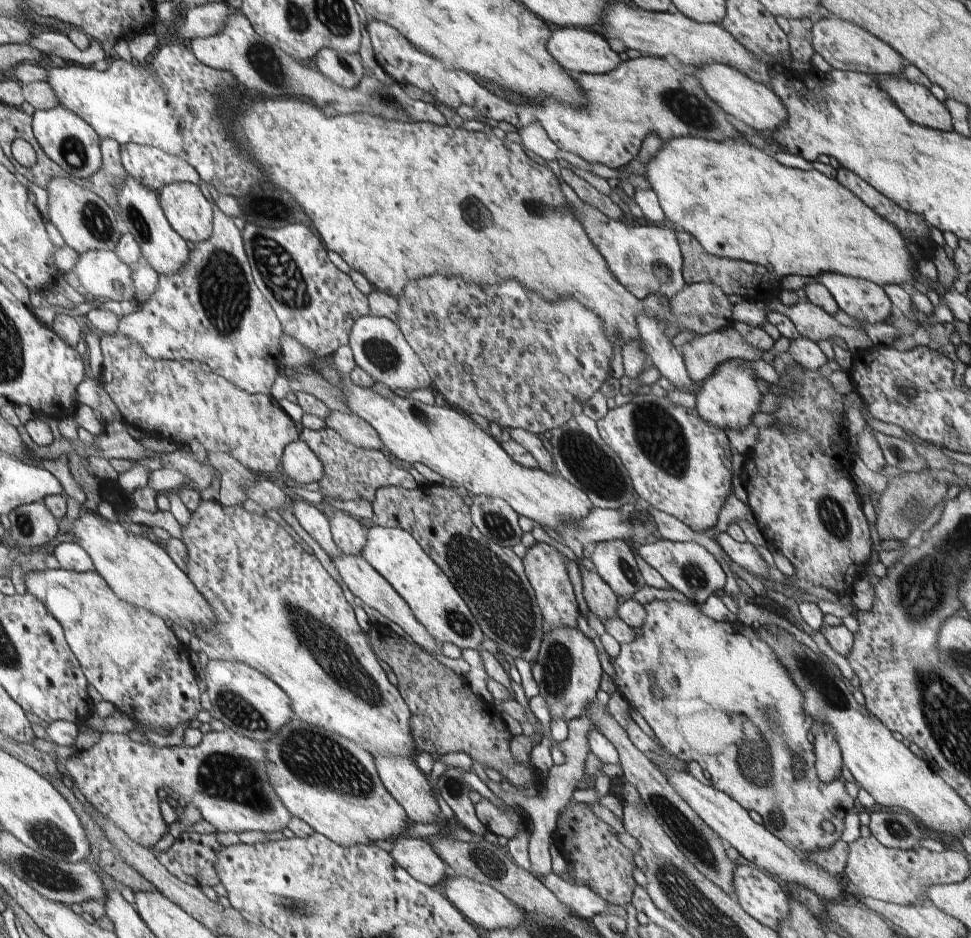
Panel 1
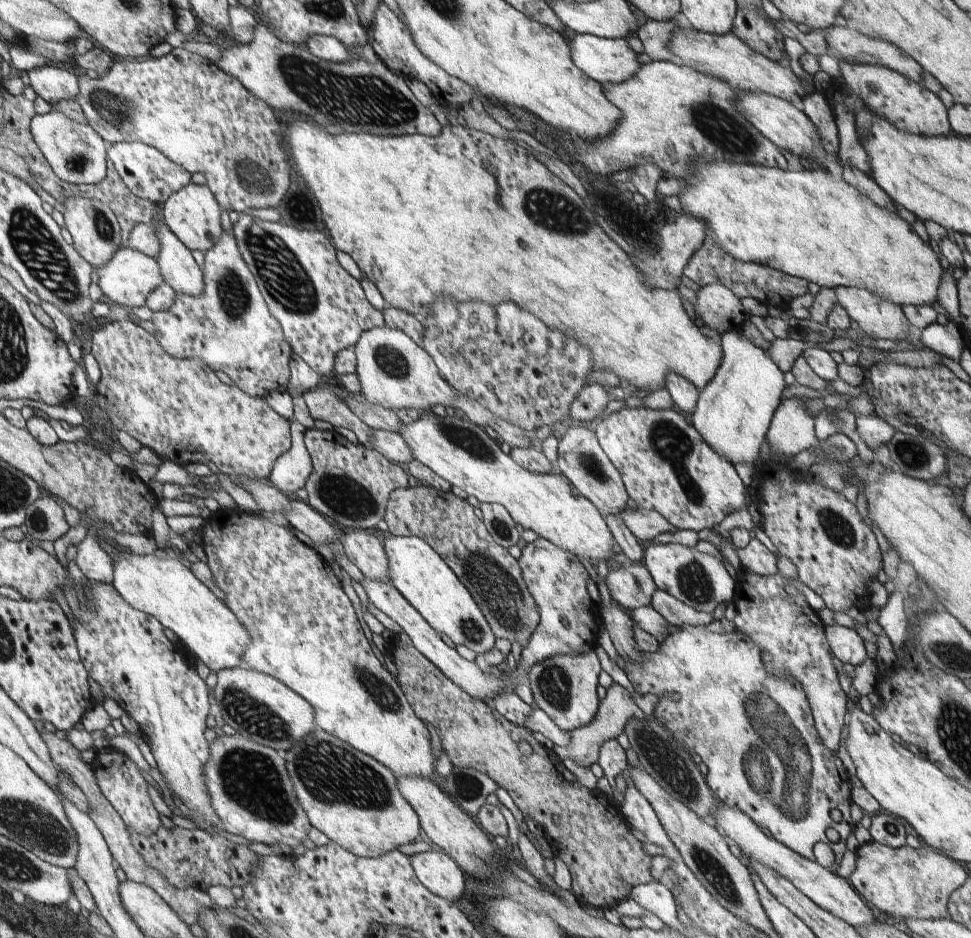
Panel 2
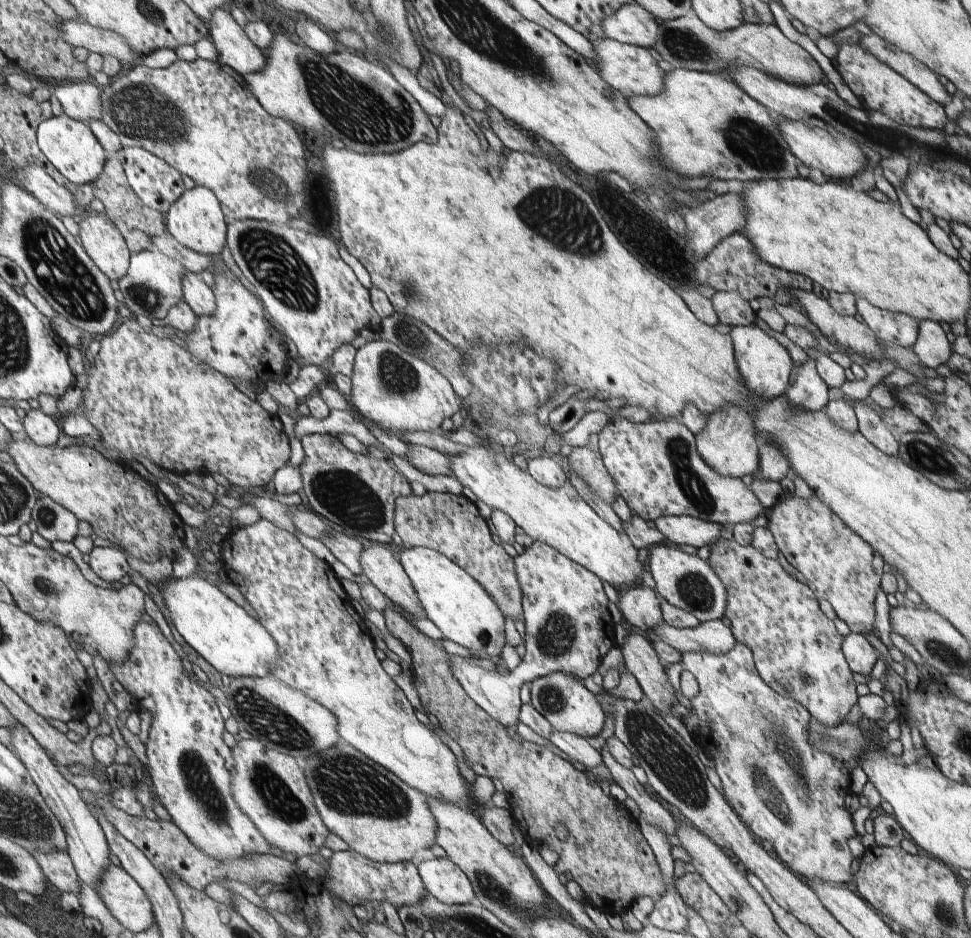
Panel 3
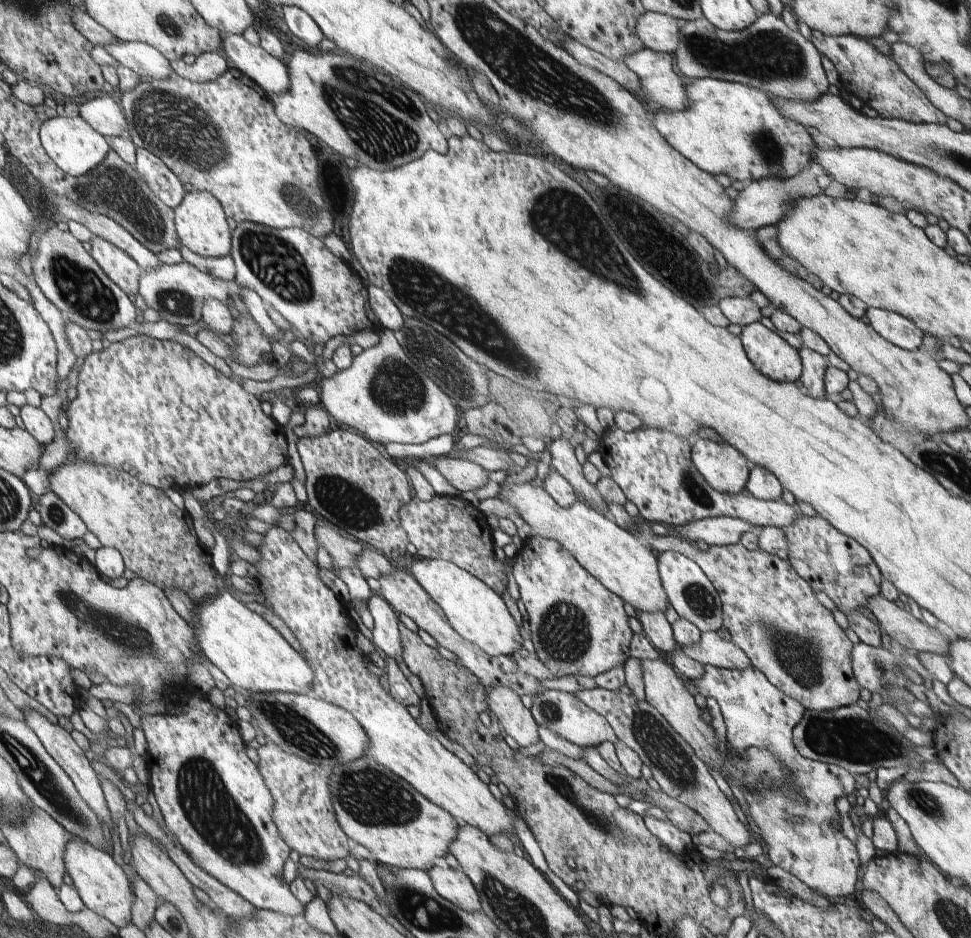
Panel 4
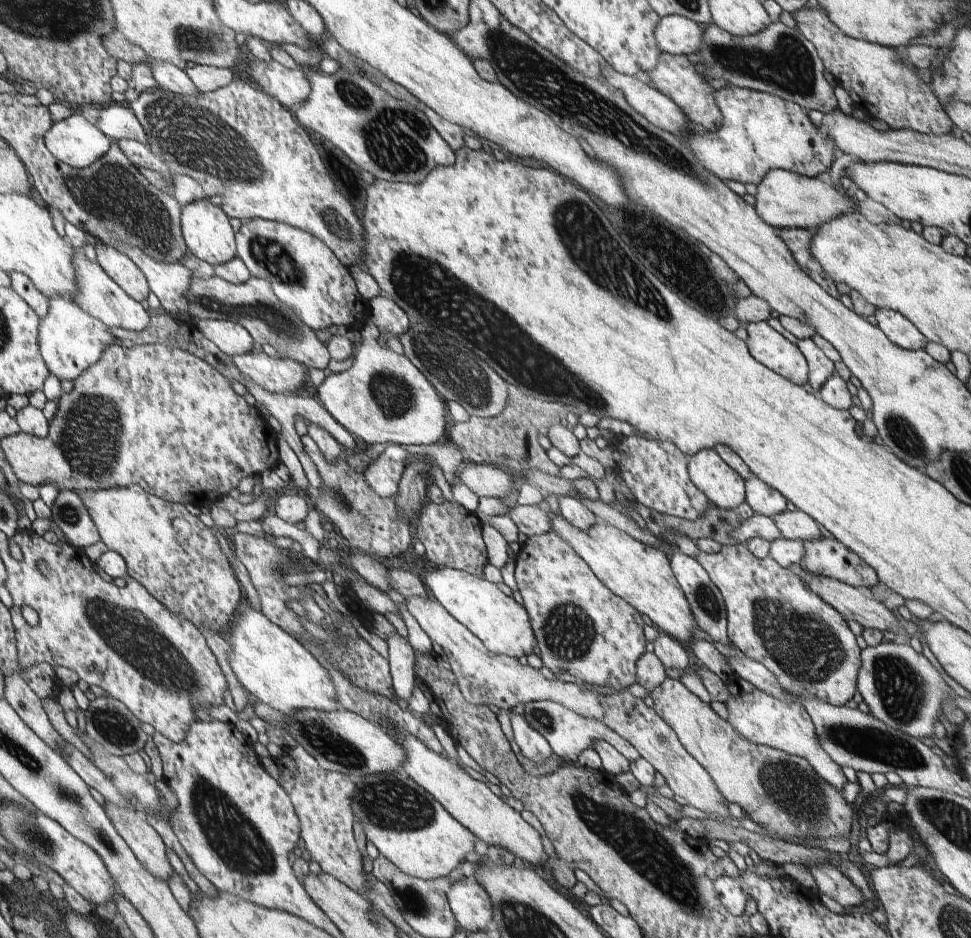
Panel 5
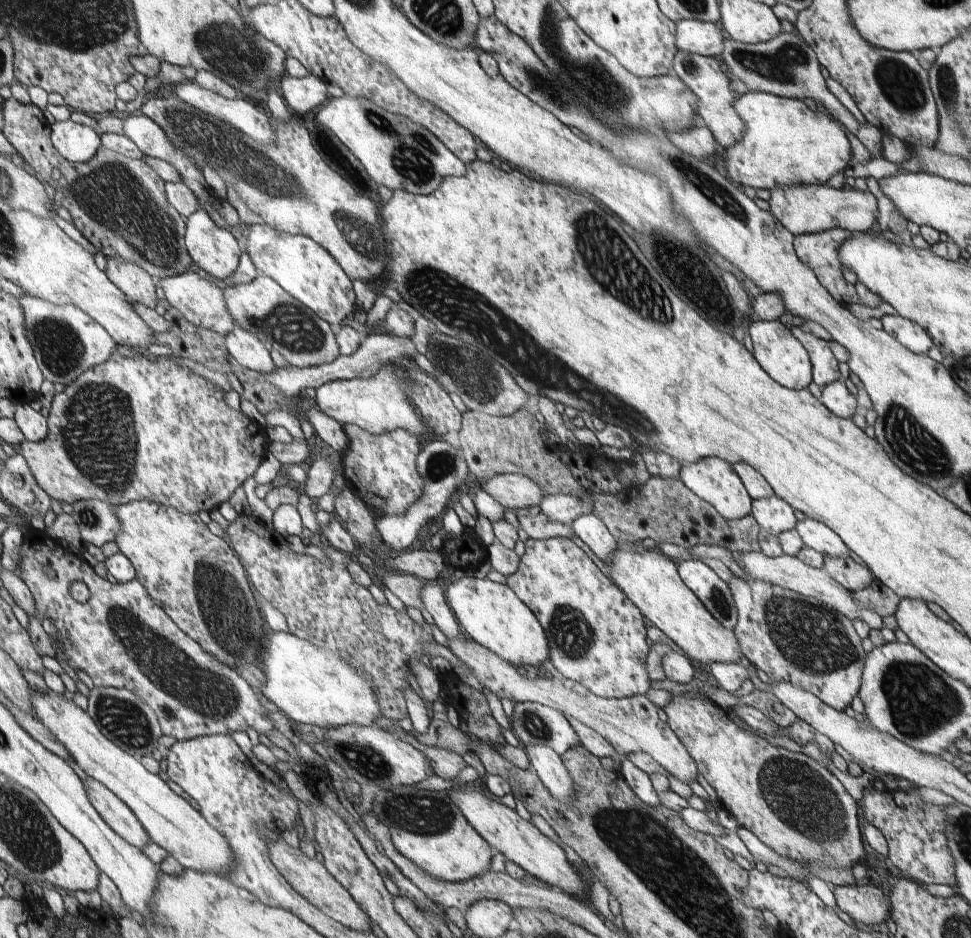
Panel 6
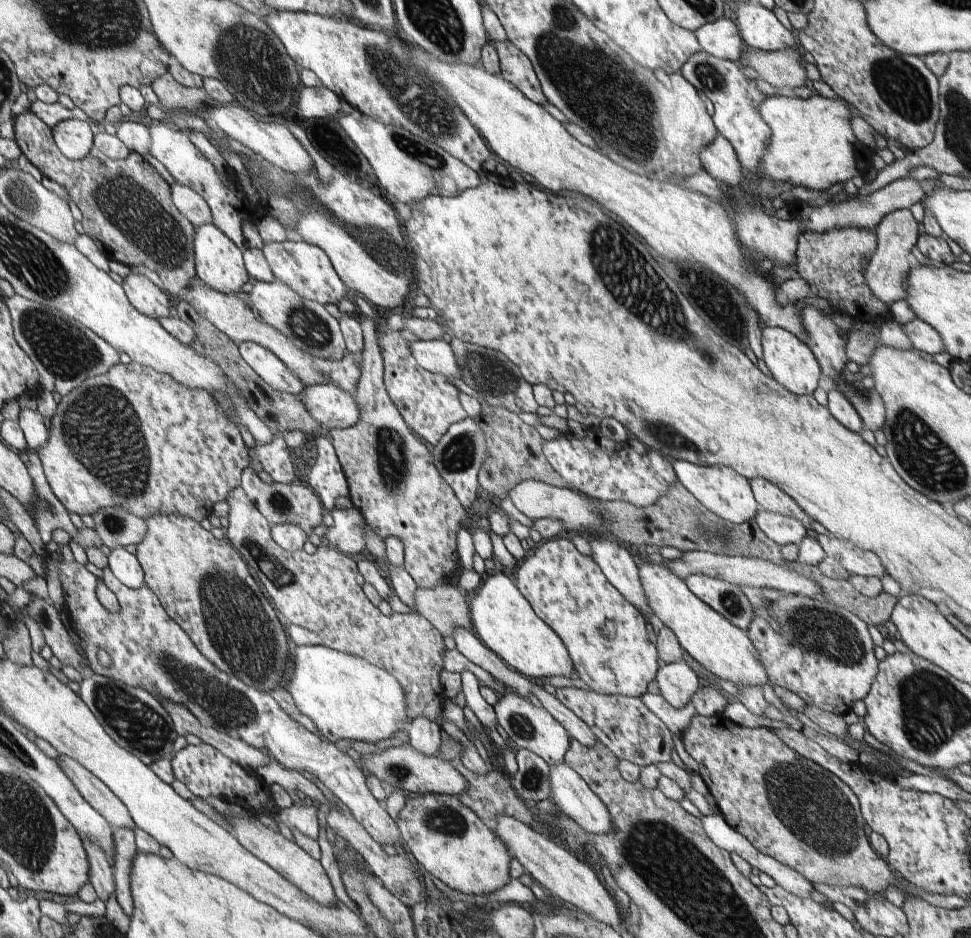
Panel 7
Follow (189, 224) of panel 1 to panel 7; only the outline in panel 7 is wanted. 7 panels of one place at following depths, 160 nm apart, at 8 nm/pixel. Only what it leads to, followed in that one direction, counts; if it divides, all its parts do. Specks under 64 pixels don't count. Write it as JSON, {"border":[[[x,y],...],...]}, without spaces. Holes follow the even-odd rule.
{"border":[[[210,223],[198,227],[197,238],[194,242],[195,257],[197,258],[198,282],[204,283],[212,290],[228,294],[242,291],[242,286],[250,280],[242,252],[234,246],[233,239],[230,239],[216,225]]]}

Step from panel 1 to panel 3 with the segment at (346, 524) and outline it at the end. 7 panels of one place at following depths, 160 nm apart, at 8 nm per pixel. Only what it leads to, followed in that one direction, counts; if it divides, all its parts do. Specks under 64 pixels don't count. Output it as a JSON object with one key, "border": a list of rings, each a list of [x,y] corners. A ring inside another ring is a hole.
{"border":[[[365,542],[363,547],[361,567],[372,585],[394,606],[399,606],[414,618],[426,618],[425,608],[402,562],[396,560],[396,556],[380,543]]]}

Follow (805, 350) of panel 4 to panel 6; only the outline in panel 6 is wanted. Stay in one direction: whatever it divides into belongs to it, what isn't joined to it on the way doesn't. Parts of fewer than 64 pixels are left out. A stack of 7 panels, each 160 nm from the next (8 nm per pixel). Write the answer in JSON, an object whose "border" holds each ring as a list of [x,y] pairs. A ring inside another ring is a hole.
{"border":[[[793,326],[791,331],[808,351],[813,366],[813,381],[818,386],[824,387],[838,381],[840,378],[839,360],[834,356],[829,341],[806,332],[802,327]]]}

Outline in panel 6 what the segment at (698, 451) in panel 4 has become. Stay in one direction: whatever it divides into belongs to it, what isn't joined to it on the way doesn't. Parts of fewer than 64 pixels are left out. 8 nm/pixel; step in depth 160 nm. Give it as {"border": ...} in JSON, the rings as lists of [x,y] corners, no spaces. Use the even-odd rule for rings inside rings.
{"border":[[[706,457],[695,463],[682,464],[680,477],[694,494],[710,503],[725,519],[741,519],[752,513],[752,496],[729,462],[718,457]]]}

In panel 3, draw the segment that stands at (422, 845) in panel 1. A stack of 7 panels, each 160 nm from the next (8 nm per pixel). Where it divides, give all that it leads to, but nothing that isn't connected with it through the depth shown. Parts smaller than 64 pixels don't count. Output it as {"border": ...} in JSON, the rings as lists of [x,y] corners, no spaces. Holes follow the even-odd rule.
{"border":[[[448,858],[421,862],[420,871],[425,890],[447,905],[476,902],[476,892],[468,875]]]}

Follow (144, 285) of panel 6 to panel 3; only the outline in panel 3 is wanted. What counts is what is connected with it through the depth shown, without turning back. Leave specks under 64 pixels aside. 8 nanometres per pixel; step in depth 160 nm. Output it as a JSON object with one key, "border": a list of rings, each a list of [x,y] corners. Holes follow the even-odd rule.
{"border":[[[85,212],[82,216],[82,246],[110,280],[120,281],[129,272],[132,254],[125,237],[106,214]]]}

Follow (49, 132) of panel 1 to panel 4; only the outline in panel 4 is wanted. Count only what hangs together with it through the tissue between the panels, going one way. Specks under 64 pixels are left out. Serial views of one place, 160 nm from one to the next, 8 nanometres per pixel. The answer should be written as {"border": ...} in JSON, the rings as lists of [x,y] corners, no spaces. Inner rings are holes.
{"border":[[[56,116],[44,122],[40,131],[41,144],[45,148],[49,158],[57,164],[66,174],[79,177],[93,172],[94,168],[105,161],[106,156],[111,152],[109,141],[104,135],[94,130],[81,117],[70,118],[70,116]]]}

